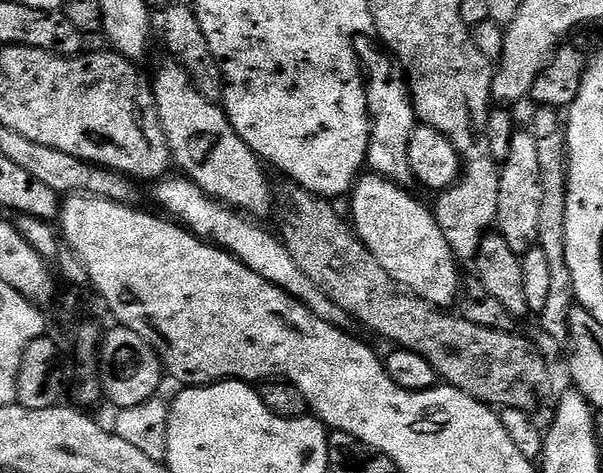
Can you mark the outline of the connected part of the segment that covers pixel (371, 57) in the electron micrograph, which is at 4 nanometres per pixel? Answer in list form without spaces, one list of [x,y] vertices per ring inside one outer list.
[[[368,52],[362,56],[362,68],[366,73],[368,89],[368,114],[372,121],[366,164],[375,175],[384,176],[395,184],[408,186],[414,180],[410,166],[410,138],[412,131],[418,126],[418,121],[403,68],[391,55],[383,55]]]

